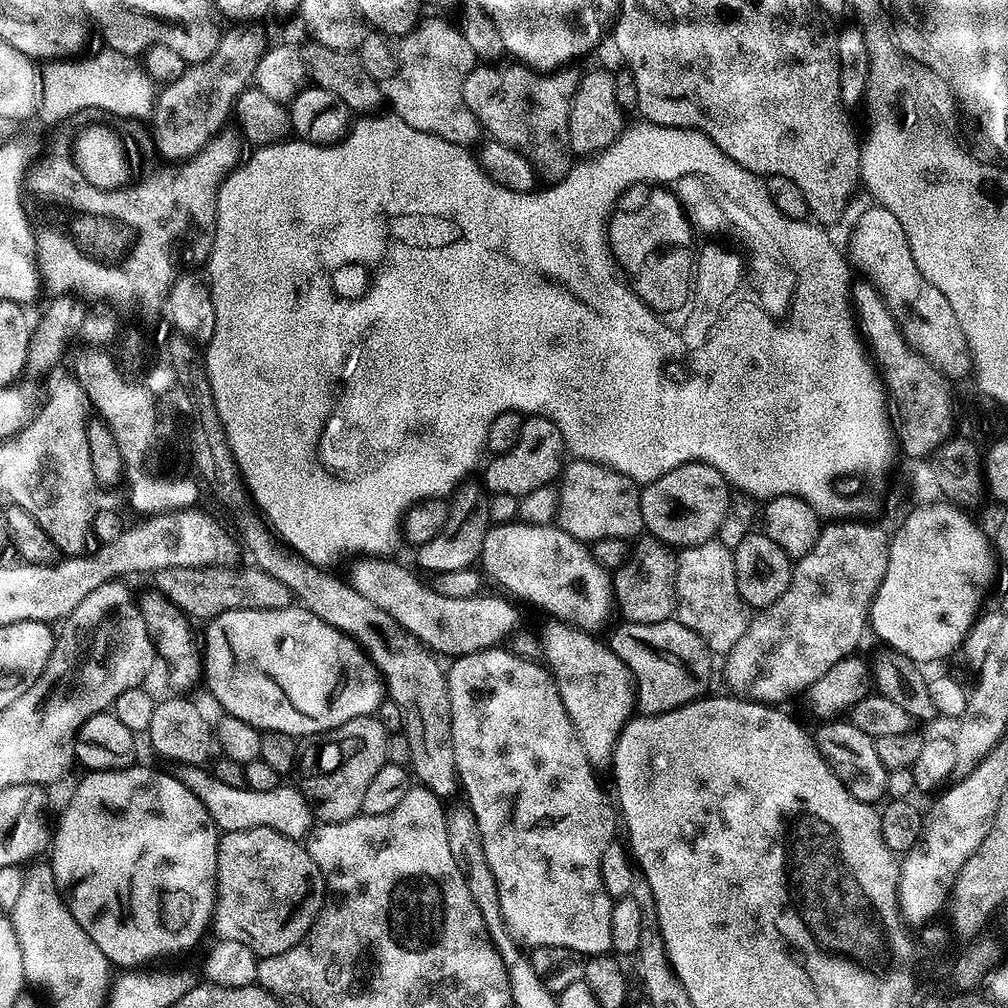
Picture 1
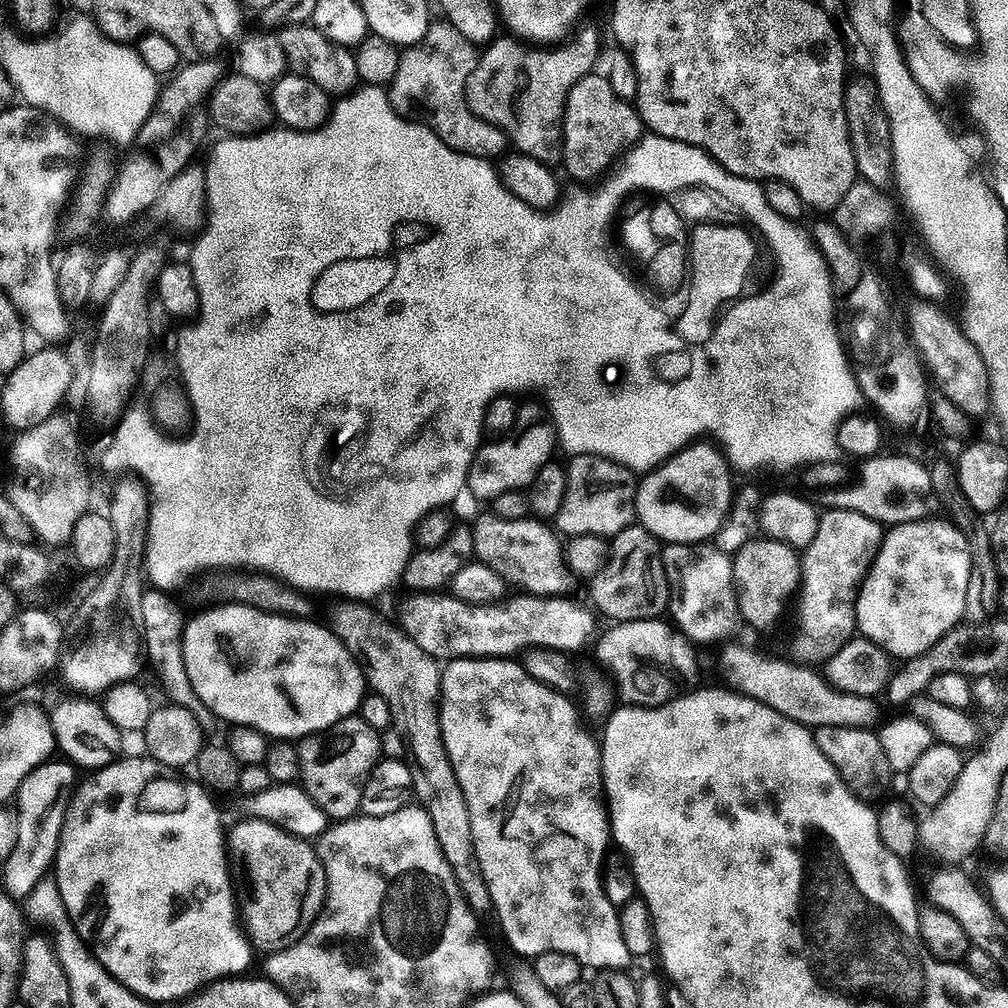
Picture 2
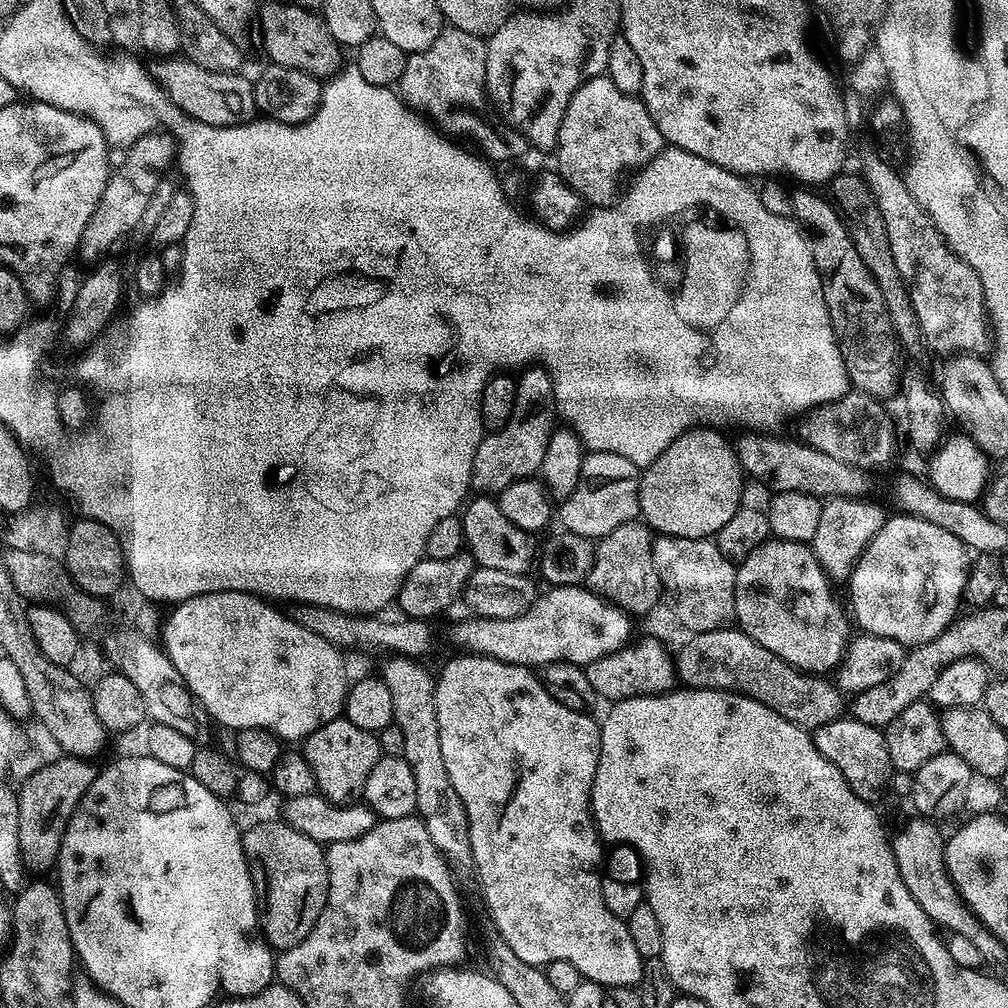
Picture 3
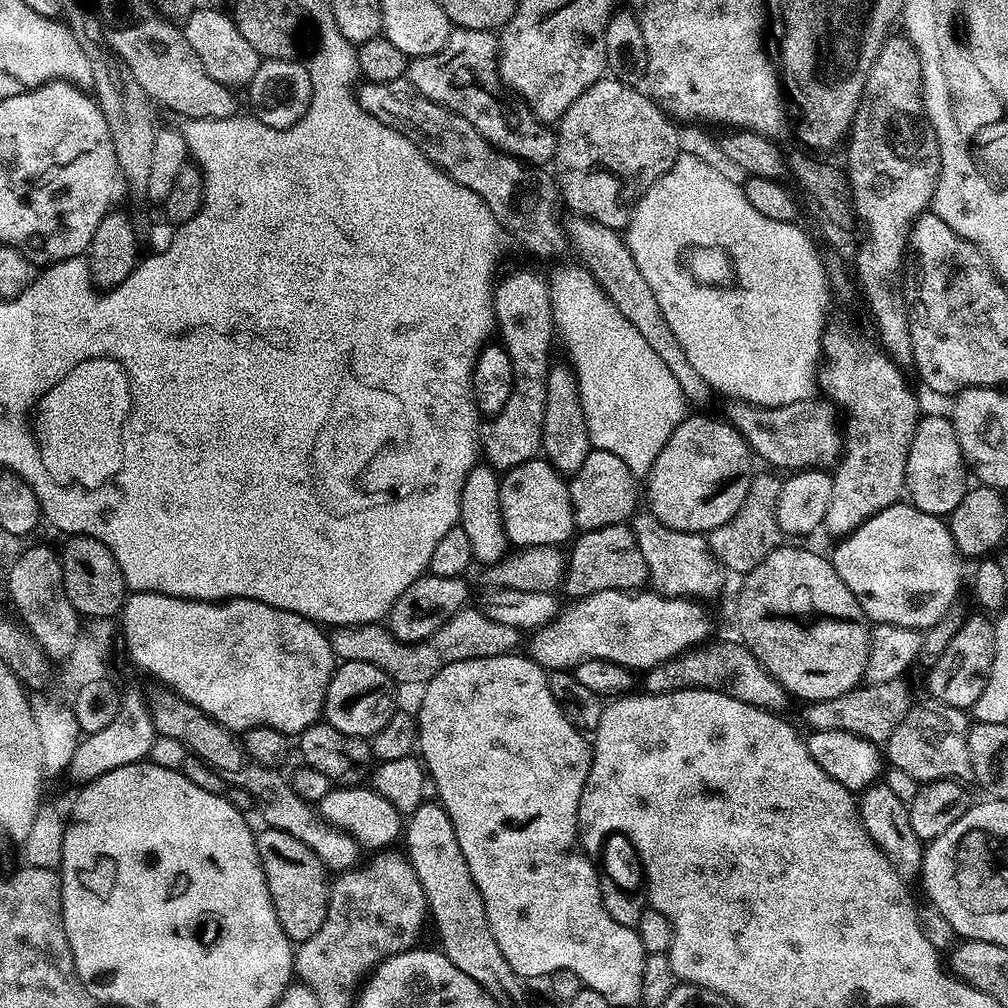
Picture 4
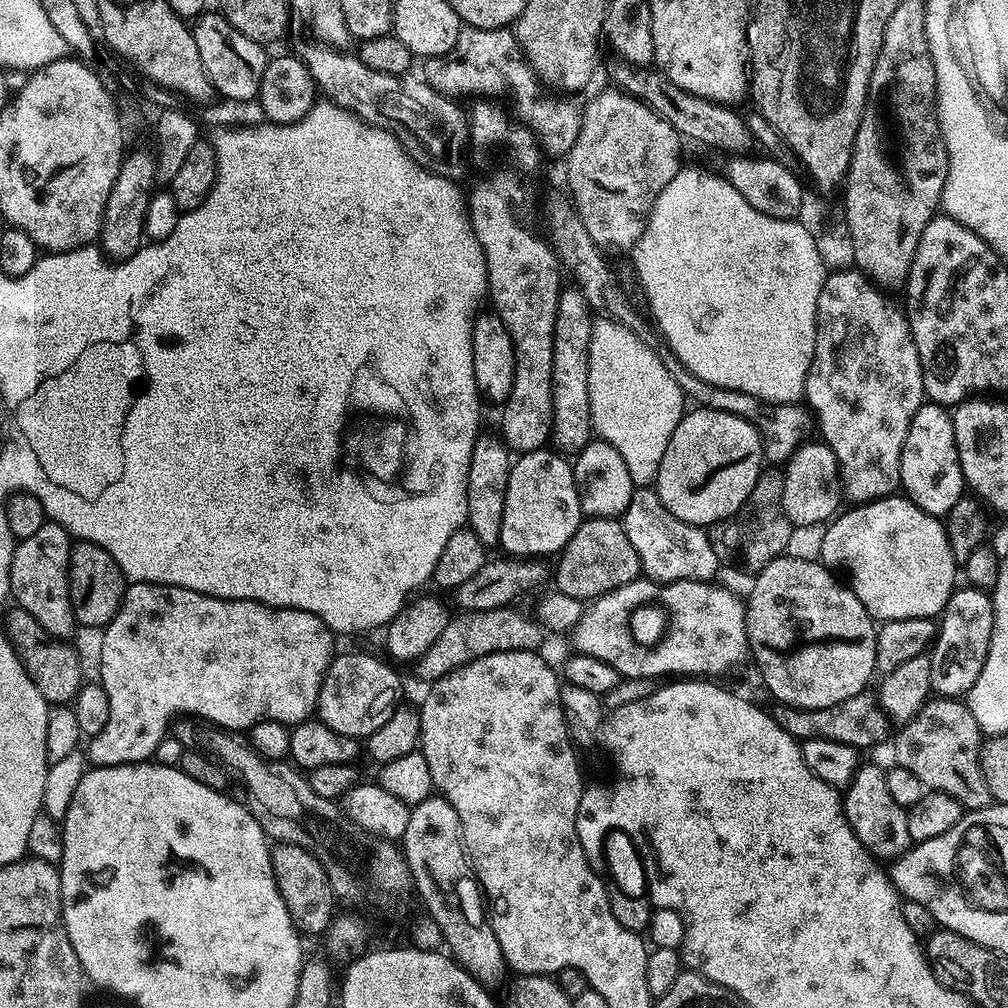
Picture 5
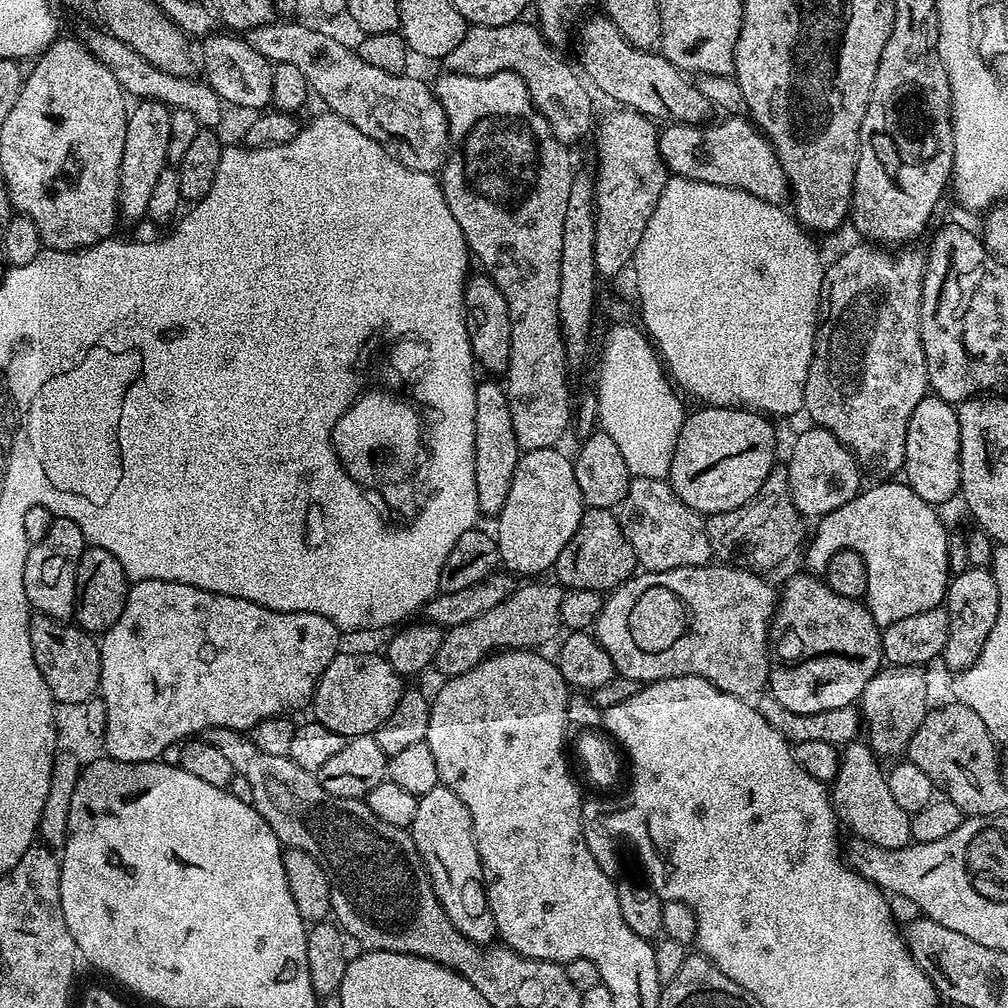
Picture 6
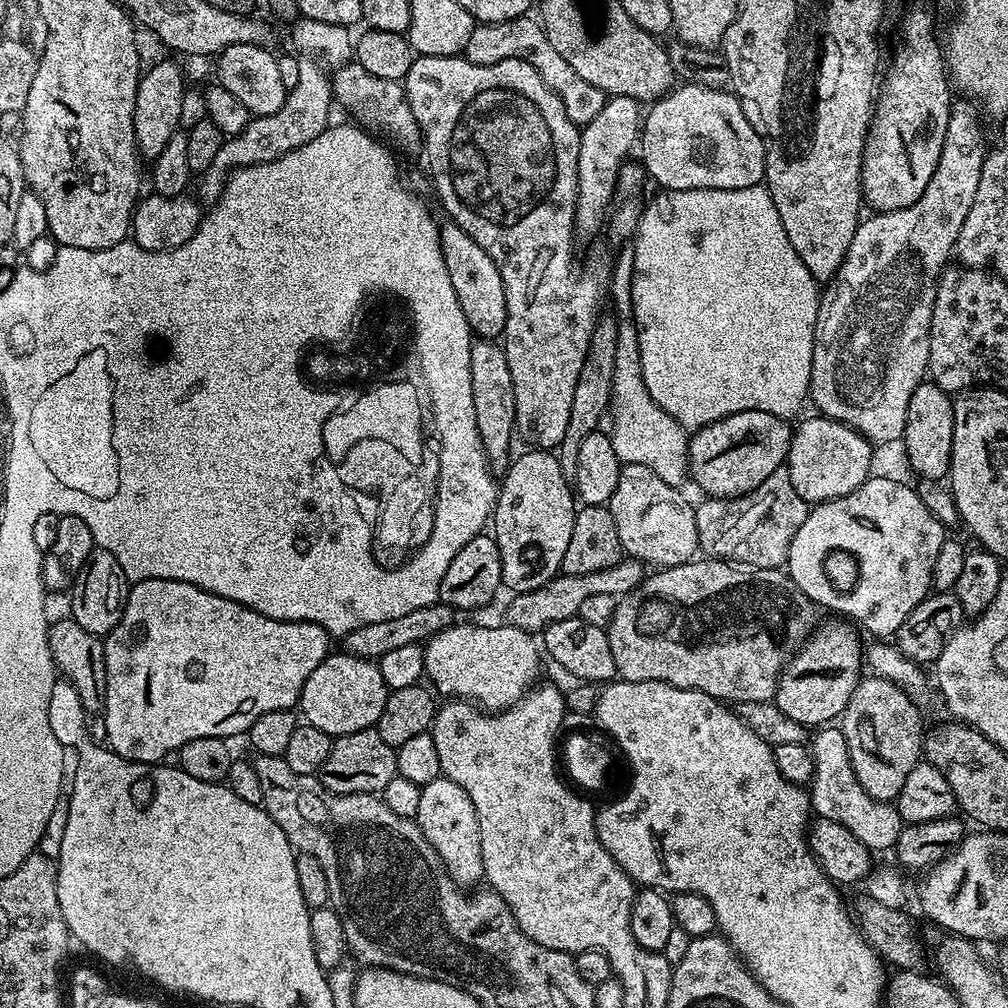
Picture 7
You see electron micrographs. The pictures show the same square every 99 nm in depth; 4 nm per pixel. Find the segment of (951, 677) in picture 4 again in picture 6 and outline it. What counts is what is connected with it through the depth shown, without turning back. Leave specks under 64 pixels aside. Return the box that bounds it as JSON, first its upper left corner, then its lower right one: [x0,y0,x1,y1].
[942,566,998,674]

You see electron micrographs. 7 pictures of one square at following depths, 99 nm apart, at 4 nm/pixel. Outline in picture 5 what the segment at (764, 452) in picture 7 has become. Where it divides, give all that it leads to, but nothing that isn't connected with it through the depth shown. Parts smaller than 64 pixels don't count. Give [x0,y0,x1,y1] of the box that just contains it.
[654,406,766,529]

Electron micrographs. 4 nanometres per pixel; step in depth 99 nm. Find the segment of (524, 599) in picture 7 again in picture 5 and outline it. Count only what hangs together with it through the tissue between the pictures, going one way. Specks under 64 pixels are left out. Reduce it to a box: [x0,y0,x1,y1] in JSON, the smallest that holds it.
[415,606,546,682]

